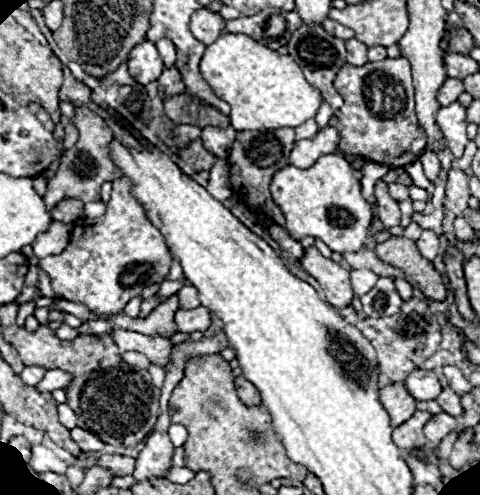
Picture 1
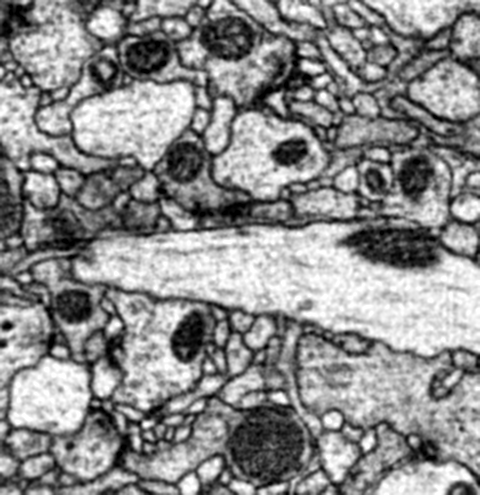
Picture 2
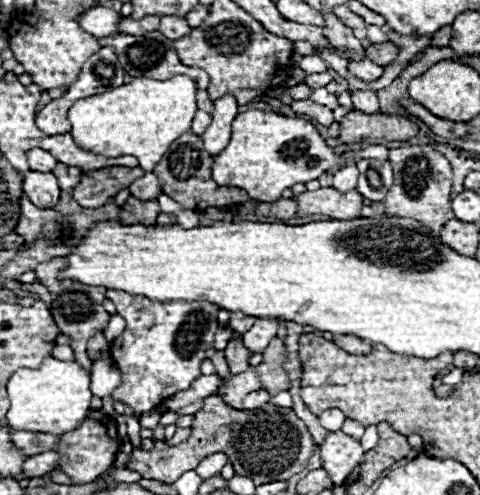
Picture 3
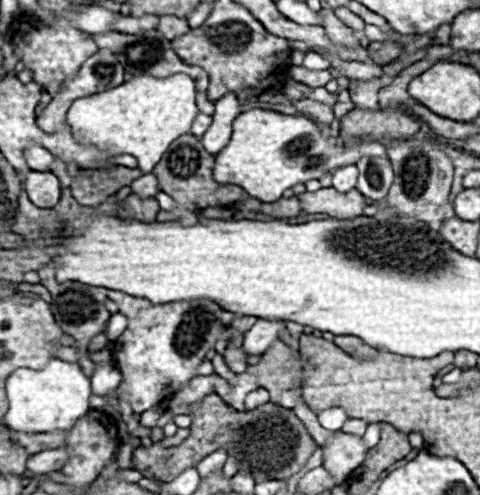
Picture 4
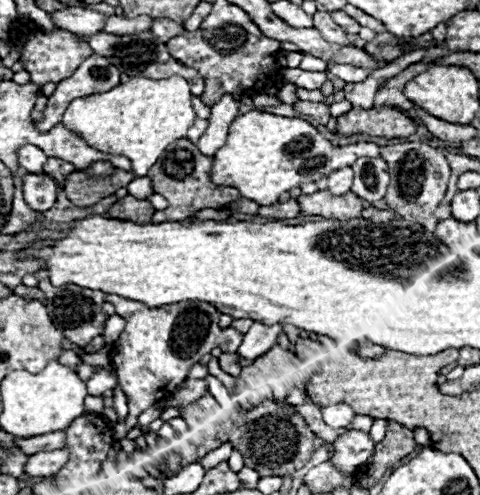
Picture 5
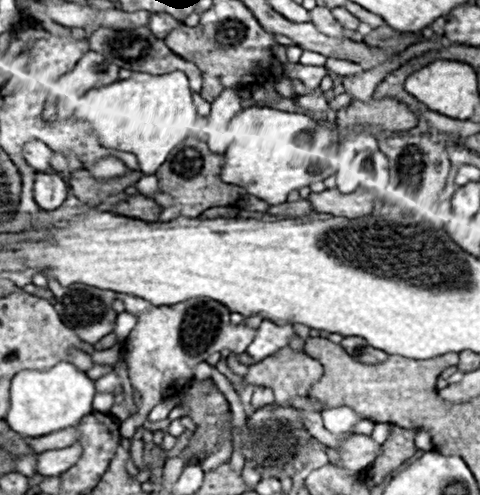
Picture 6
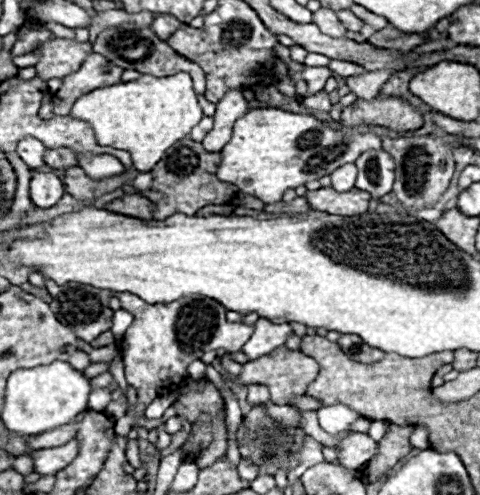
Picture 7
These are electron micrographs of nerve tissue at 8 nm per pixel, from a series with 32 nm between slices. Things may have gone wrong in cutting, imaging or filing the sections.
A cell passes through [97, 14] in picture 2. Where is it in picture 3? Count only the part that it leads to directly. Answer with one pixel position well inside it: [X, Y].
[100, 22]

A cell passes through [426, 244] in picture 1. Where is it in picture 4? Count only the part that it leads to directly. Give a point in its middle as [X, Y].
[365, 94]

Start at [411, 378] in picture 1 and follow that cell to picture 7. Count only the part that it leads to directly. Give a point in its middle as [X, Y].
[474, 201]

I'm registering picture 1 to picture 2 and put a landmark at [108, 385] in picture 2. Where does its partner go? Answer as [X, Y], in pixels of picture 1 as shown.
[49, 246]

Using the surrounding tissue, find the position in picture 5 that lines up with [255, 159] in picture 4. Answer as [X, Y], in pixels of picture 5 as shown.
[251, 162]

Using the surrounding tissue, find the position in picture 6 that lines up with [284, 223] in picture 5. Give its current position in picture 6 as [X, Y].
[293, 222]

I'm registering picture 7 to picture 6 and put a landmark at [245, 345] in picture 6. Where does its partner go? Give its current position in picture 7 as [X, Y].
[240, 343]

